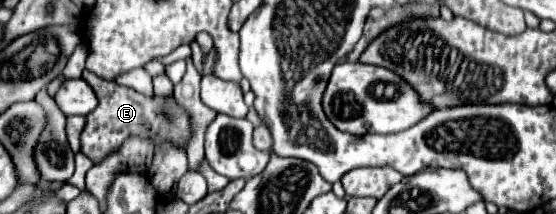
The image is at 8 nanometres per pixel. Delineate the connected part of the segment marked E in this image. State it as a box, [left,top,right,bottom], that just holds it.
[82,70,190,162]

